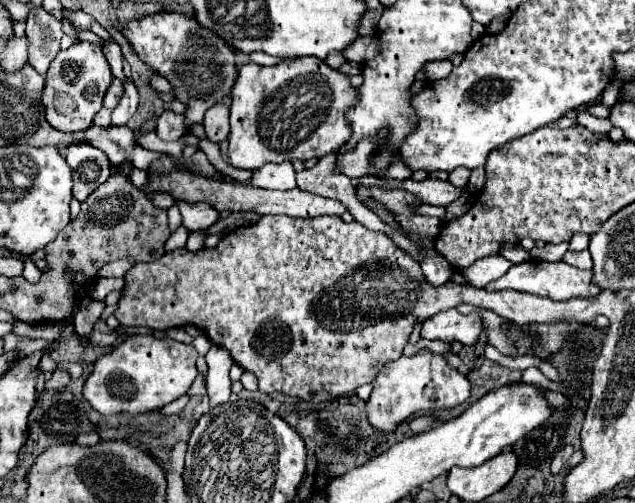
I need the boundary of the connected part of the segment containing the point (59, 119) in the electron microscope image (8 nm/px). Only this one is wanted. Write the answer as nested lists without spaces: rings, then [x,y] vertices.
[[[80,41],[70,49],[60,51],[56,59],[50,63],[50,69],[46,73],[46,87],[42,93],[48,123],[54,129],[66,131],[66,133],[82,131],[84,127],[90,127],[94,115],[102,107],[102,97],[110,81],[112,81],[110,65],[104,53],[96,45],[88,41]]]

